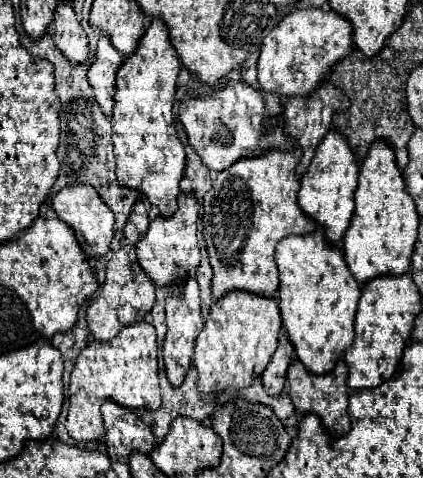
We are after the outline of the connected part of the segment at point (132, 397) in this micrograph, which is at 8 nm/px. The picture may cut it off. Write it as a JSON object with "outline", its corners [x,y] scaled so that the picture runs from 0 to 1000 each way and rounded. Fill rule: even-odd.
{"outline":[[[333,672],[305,680],[277,697],[253,718],[215,713],[187,738],[163,805],[163,864],[158,864],[158,902],[177,923],[239,923],[243,877],[239,847],[248,839],[272,839],[277,847],[305,856],[376,856],[376,789],[371,789],[371,713],[366,684]]]}

